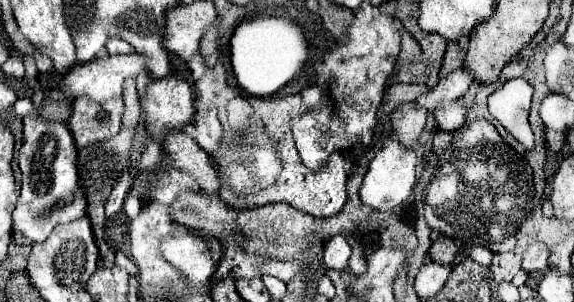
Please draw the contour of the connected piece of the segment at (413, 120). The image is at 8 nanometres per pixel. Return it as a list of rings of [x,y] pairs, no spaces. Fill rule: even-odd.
[[[414,102],[408,104],[400,104],[392,114],[390,114],[390,122],[392,122],[392,132],[400,138],[400,142],[410,148],[422,134],[424,124],[426,124],[426,116],[428,112],[420,106],[416,106]]]

